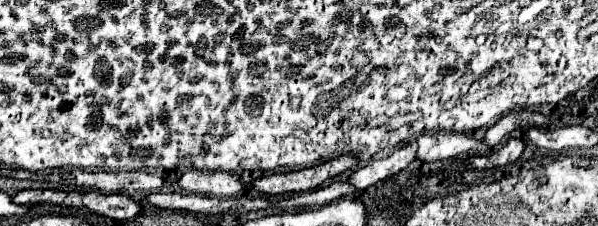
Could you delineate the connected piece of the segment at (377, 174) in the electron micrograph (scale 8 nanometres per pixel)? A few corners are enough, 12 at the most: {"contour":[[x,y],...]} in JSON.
{"contour":[[416,142],[350,174],[364,190],[404,170],[416,156]]}

